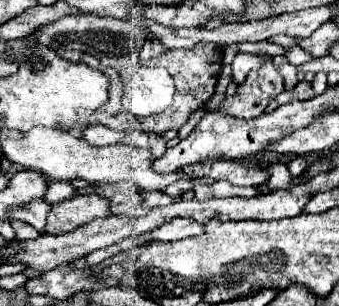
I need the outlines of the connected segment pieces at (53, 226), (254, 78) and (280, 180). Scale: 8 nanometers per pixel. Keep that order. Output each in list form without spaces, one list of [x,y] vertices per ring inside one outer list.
[[[75,195],[51,205],[45,231],[49,235],[63,235],[93,219],[109,217],[109,201],[99,195]]]
[[[261,55],[263,63],[257,71],[251,71],[247,79],[237,87],[233,99],[227,99],[227,105],[219,109],[221,113],[237,115],[239,119],[259,117],[269,101],[283,91],[283,79],[273,65],[271,55]]]
[[[273,163],[269,167],[271,177],[267,179],[267,187],[263,187],[263,193],[275,191],[275,189],[289,189],[293,185],[293,177],[287,171],[285,163]]]

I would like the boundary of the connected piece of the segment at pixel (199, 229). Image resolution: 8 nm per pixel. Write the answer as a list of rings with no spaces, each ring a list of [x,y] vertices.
[[[175,217],[167,223],[163,223],[161,227],[157,227],[147,234],[153,241],[171,242],[177,241],[177,239],[183,239],[183,237],[193,237],[193,235],[201,235],[203,233],[203,225],[193,221],[193,219],[181,219],[181,217]]]

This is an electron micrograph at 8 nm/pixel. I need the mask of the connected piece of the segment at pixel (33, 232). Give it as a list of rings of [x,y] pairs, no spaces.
[[[11,221],[11,227],[15,229],[15,239],[17,241],[27,241],[27,239],[37,239],[39,231],[21,223],[21,221]]]

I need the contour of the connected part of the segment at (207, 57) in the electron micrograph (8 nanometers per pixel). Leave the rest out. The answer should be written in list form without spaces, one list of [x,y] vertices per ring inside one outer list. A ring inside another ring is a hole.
[[[197,43],[193,49],[165,51],[161,57],[157,57],[153,61],[155,61],[155,65],[161,65],[171,73],[171,77],[175,79],[177,91],[175,91],[173,105],[169,105],[161,115],[155,115],[153,119],[141,119],[141,123],[137,123],[137,129],[165,133],[169,129],[179,129],[183,123],[187,123],[189,115],[195,109],[203,107],[211,99],[211,95],[215,93],[217,77],[223,67],[223,47],[215,45],[215,43]]]

